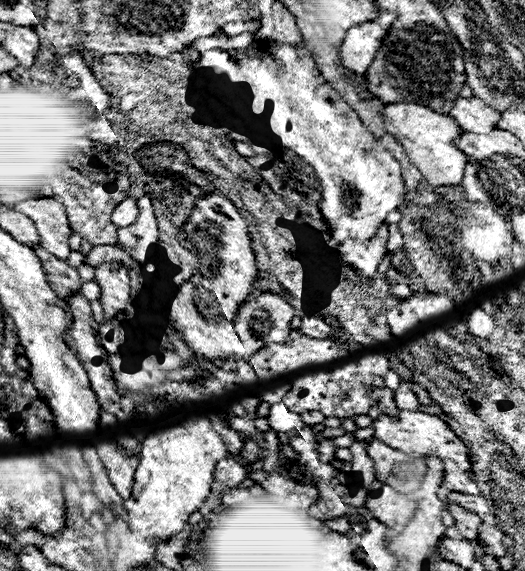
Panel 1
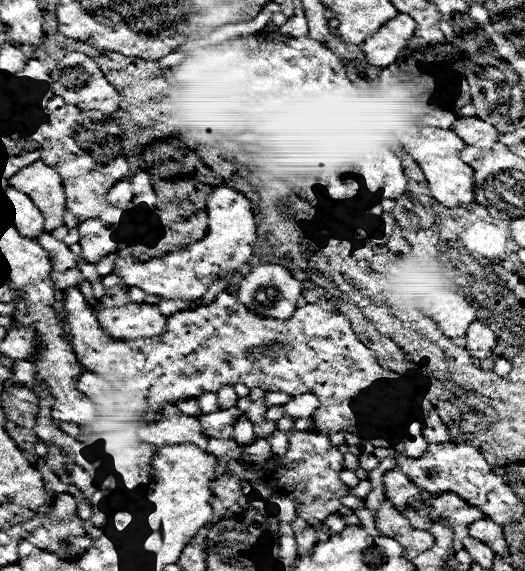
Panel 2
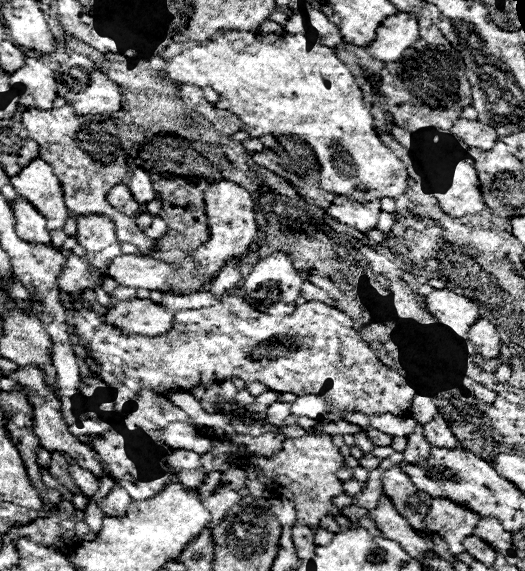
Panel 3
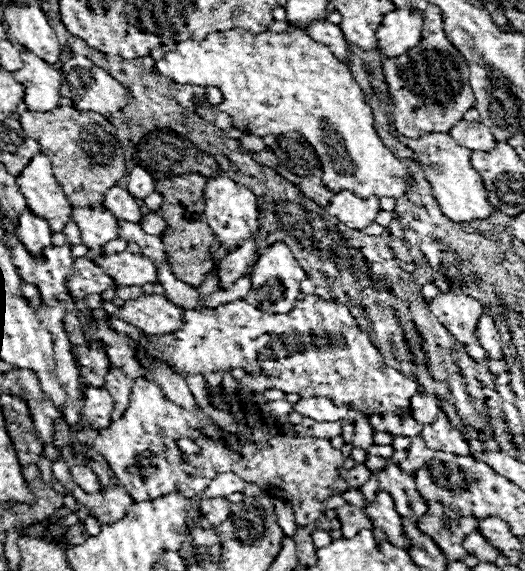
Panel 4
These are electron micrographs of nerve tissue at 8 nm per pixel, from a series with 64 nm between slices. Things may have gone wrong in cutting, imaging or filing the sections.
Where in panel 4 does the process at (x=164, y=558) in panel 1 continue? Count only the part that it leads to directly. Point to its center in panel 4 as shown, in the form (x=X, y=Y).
(x=201, y=554)

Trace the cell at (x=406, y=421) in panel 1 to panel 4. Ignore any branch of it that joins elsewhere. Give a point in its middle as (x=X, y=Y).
(x=469, y=486)

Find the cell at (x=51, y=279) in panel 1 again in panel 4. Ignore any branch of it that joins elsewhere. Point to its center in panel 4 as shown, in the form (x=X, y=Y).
(x=88, y=279)

